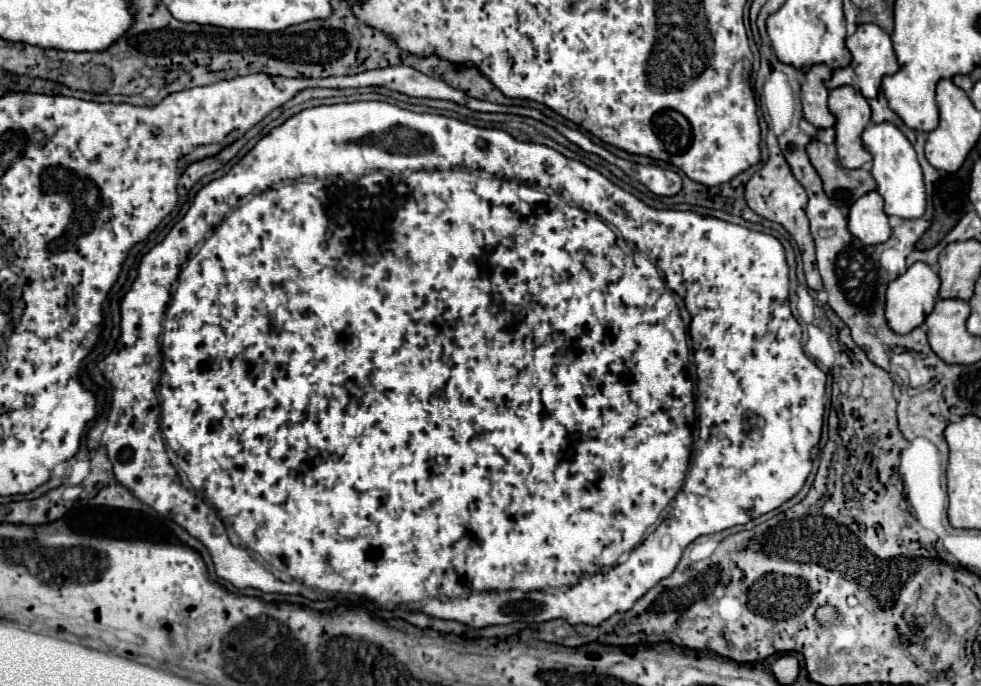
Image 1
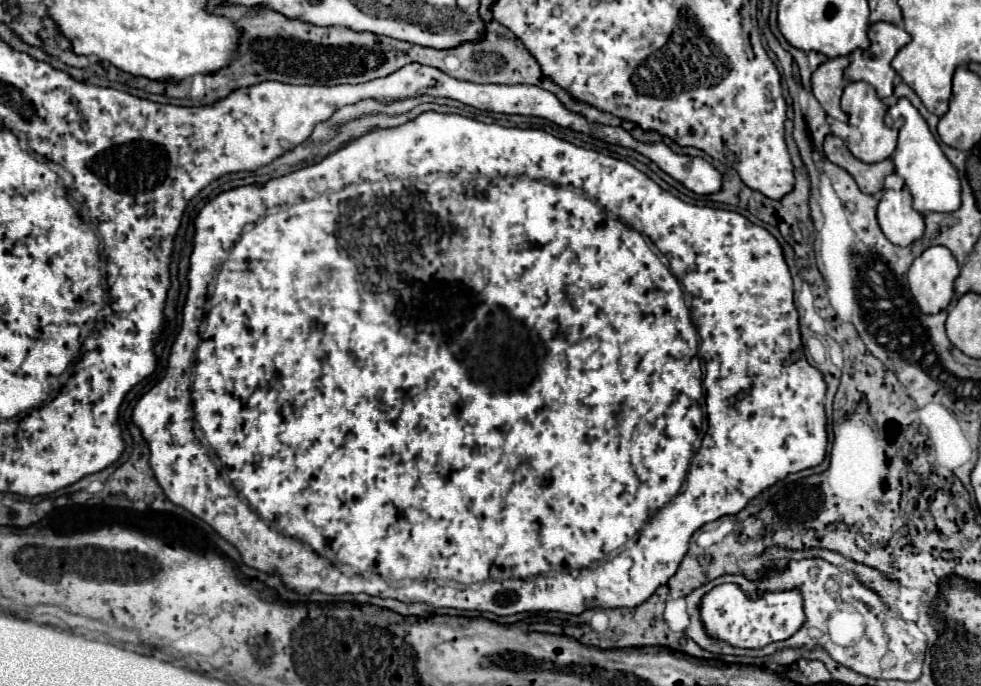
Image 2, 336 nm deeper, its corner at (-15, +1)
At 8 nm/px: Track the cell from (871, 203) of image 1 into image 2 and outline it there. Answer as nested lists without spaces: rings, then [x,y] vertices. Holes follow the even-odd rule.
[[[884,190],[878,204],[878,224],[896,246],[910,246],[924,236],[924,216],[912,208],[908,190]]]

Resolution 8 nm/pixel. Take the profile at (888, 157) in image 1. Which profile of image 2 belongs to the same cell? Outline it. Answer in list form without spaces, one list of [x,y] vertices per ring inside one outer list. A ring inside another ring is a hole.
[[[900,98],[894,106],[888,108],[888,118],[902,120],[900,134],[898,134],[898,146],[892,156],[896,174],[900,174],[906,182],[906,188],[910,190],[914,198],[914,208],[922,214],[928,212],[954,212],[960,208],[960,178],[954,168],[954,164],[946,158],[940,144],[932,136],[926,120],[922,114],[910,104],[910,100]]]

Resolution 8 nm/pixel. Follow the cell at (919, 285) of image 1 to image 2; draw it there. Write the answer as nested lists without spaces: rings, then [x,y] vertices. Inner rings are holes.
[[[930,246],[914,260],[908,270],[908,284],[922,312],[936,314],[948,308],[958,272],[958,262],[946,246]]]

